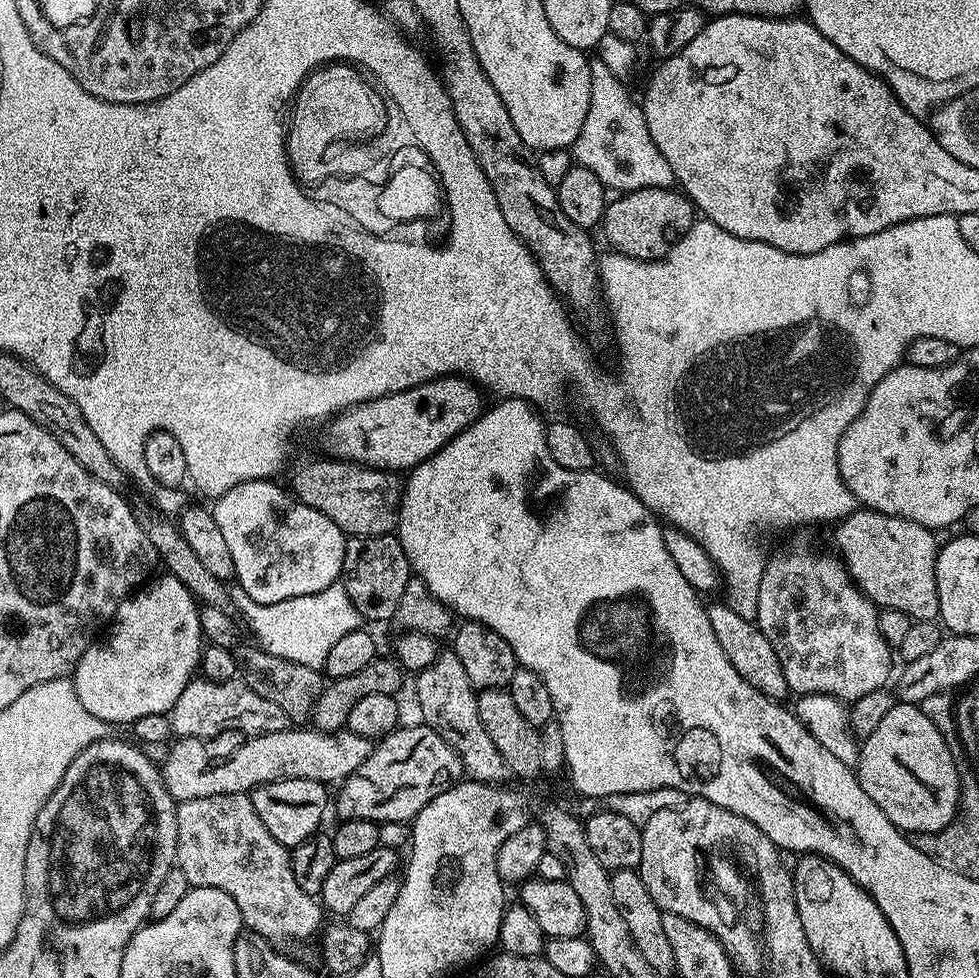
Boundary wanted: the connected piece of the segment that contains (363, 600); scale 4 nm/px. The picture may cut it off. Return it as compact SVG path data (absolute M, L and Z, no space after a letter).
M399 535L353 536L344 545L342 583L350 602L365 620L391 621L398 610L398 601L410 578L408 559L400 545Z

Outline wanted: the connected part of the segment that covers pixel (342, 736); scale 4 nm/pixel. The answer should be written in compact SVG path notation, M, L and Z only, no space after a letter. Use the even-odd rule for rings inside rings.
M289 726L280 732L264 732L260 736L254 736L243 741L225 760L219 760L208 753L208 748L203 739L180 738L171 745L172 753L162 760L162 779L172 799L181 802L188 799L210 798L211 795L238 795L251 793L253 788L261 788L263 784L269 784L275 780L313 780L325 786L339 785L366 758L370 758L374 747L373 741L362 738L358 734L347 730L338 732L317 732L312 726Z

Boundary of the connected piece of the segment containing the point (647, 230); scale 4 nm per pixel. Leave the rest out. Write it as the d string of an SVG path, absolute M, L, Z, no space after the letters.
M675 187L634 189L609 199L602 229L608 248L635 260L660 260L692 229L698 212L691 200Z

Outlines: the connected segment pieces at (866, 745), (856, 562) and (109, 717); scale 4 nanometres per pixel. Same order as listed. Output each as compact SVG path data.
M893 703L890 714L884 715L882 722L874 726L874 734L859 745L859 760L854 771L862 790L870 794L870 802L874 802L874 806L890 818L892 825L905 834L942 830L950 826L960 808L960 774L955 769L955 760L938 726L934 726L917 705Z
M857 510L835 525L836 544L840 547L839 559L852 577L852 583L876 605L877 609L902 610L913 622L935 621L940 614L938 586L936 585L936 554L938 543L933 529L923 528L918 522L910 522L901 516L891 516L871 510Z
M169 574L158 576L120 603L107 625L106 635L82 654L74 673L82 706L110 726L131 726L138 718L146 718L146 714L171 713L178 694L194 679L200 663L198 601L178 578Z

